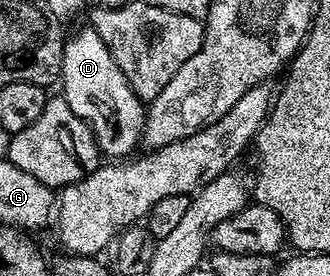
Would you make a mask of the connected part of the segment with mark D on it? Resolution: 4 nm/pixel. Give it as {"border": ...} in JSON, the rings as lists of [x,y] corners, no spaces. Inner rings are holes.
{"border":[[[83,26],[79,32],[71,36],[69,33],[64,46],[61,84],[61,95],[68,106],[72,106],[72,114],[79,116],[92,130],[98,151],[103,157],[126,158],[134,147],[139,147],[142,127],[146,124],[146,108],[132,86],[128,86],[124,70],[116,66],[116,58],[112,58],[104,38],[100,38],[94,28]]]}

